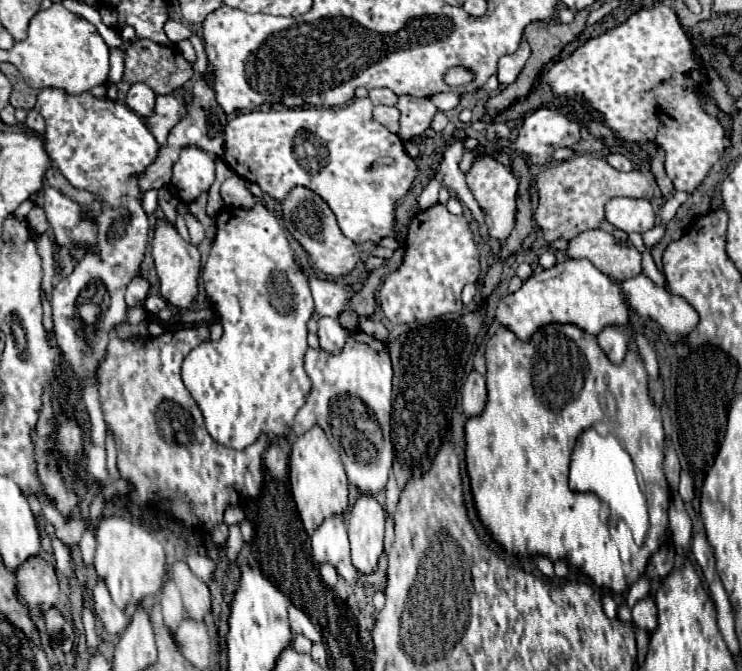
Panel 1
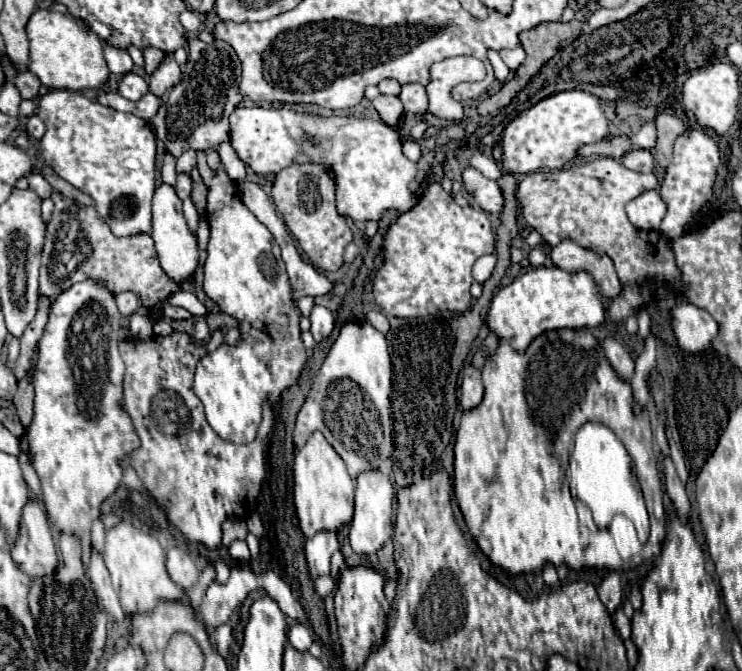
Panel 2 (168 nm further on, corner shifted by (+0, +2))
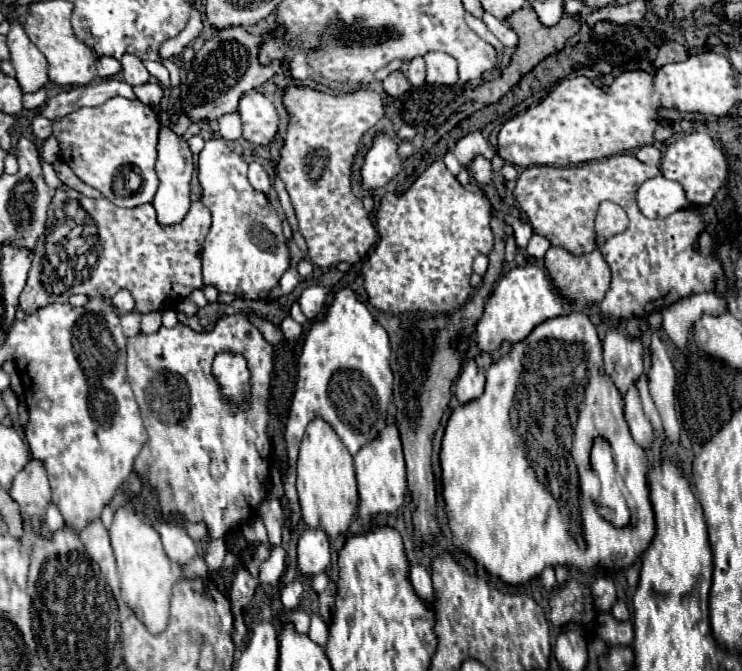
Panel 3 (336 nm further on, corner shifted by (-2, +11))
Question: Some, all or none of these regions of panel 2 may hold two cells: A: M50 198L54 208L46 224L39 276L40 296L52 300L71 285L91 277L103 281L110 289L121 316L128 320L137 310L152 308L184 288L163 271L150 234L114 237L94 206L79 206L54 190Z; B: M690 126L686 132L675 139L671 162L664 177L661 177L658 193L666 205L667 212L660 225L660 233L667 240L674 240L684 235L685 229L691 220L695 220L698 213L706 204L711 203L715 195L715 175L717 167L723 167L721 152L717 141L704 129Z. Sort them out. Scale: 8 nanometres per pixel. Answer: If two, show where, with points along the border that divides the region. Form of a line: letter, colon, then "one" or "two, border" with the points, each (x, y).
A: two, border (114, 295), (125, 290), (132, 290), (139, 296), (142, 308)
B: one

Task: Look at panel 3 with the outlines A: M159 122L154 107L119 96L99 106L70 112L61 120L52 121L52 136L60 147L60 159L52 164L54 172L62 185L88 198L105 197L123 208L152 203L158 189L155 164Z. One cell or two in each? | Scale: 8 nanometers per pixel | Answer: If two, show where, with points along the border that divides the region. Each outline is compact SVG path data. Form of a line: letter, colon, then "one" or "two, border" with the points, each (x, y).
A: two, border (60, 159), (81, 179), (102, 196)

